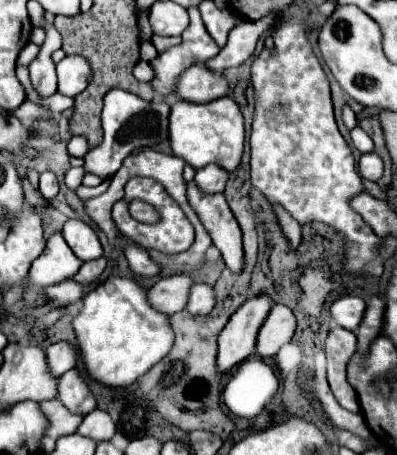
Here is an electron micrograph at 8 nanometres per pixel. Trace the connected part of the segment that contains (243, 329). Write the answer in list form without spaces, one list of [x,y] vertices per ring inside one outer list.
[[[259,295],[247,299],[227,321],[217,339],[217,371],[227,373],[231,367],[239,365],[253,353],[255,335],[263,325],[271,299],[267,295]]]

